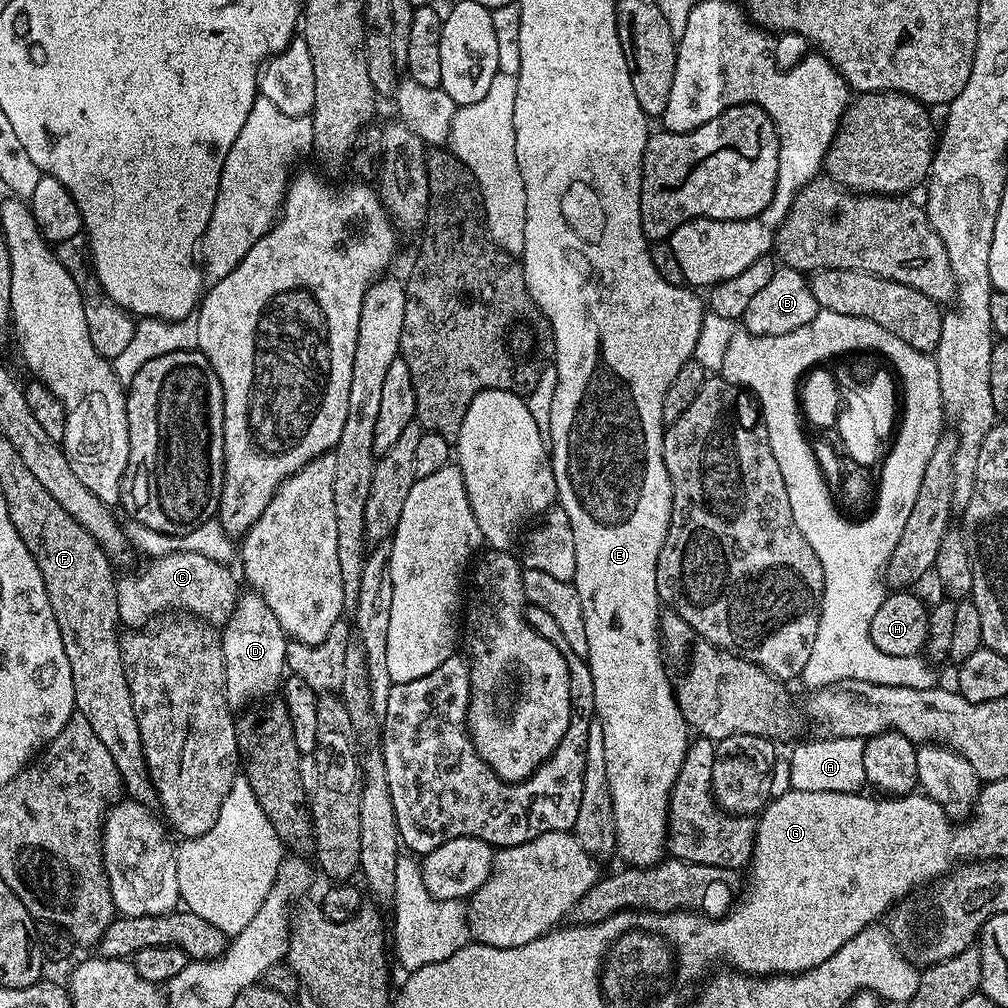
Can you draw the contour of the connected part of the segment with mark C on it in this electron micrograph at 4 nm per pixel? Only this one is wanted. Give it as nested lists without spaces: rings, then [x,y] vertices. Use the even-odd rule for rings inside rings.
[[[171,552],[165,556],[157,556],[151,561],[152,564],[149,568],[144,568],[141,570],[137,576],[120,576],[116,582],[116,597],[118,598],[118,614],[120,615],[120,624],[123,625],[125,629],[135,630],[142,629],[155,617],[157,614],[155,612],[160,612],[163,608],[172,608],[168,610],[183,610],[185,613],[191,614],[193,617],[197,617],[202,621],[207,622],[212,626],[222,626],[227,620],[232,616],[232,611],[236,609],[236,601],[238,599],[238,591],[236,592],[236,580],[232,577],[231,567],[225,566],[223,563],[218,561],[212,561],[210,558],[203,557],[202,554],[190,553],[190,552]]]

